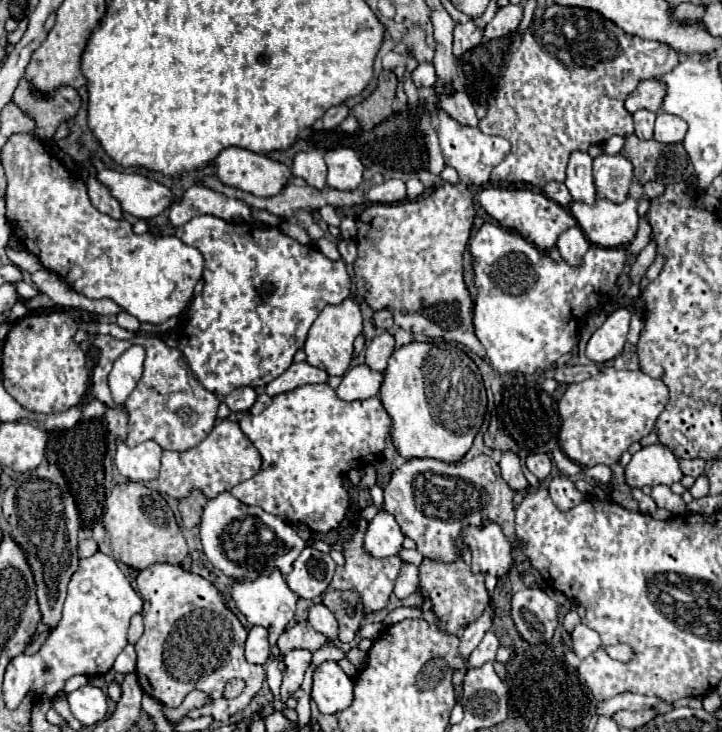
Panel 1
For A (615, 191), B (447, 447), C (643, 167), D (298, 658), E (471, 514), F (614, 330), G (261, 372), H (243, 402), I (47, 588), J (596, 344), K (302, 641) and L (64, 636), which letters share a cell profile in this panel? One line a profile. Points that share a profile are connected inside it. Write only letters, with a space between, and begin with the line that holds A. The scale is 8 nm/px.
A
B
C
D
E
F J
G
H
I
K
L

